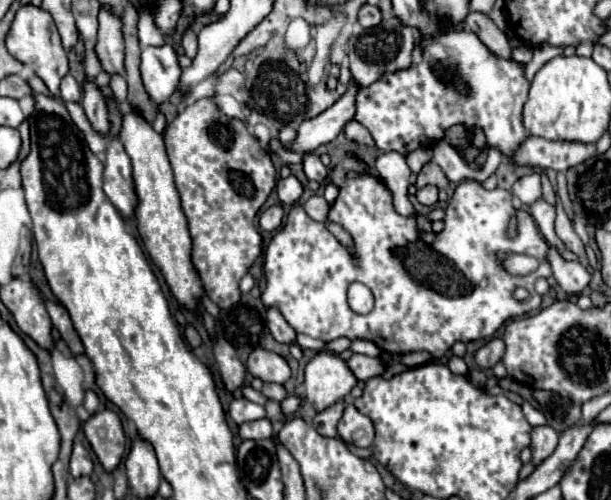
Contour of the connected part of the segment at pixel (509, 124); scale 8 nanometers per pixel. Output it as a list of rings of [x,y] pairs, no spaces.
[[[445,17],[437,25],[435,35],[421,37],[419,59],[409,69],[399,69],[395,73],[383,73],[379,81],[369,87],[361,87],[357,93],[357,113],[355,119],[363,123],[375,139],[381,151],[397,151],[409,155],[419,147],[431,147],[433,141],[445,139],[445,131],[453,125],[463,125],[467,131],[483,129],[489,147],[499,149],[507,159],[511,159],[519,145],[527,139],[527,131],[521,121],[521,109],[527,101],[529,79],[525,77],[525,65],[515,59],[503,59],[491,53],[481,39],[467,27],[457,27],[457,23]]]

